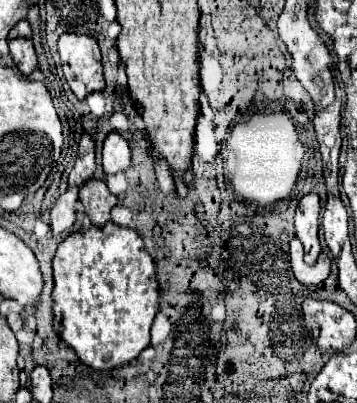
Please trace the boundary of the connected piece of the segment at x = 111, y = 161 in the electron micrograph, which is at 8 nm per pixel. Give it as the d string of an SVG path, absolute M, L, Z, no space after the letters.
M110 132L104 140L104 152L102 152L102 166L106 174L116 174L124 172L130 166L130 146L128 142L118 134Z

